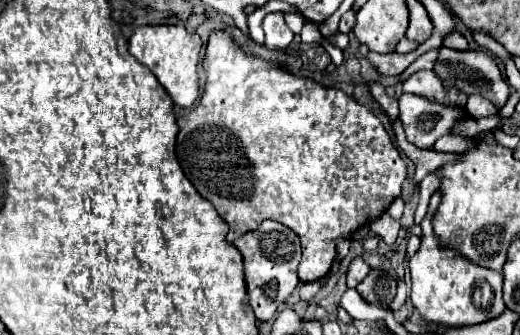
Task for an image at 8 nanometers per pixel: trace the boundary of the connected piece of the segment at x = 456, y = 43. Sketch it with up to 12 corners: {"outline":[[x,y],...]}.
{"outline":[[458,31],[449,33],[443,45],[460,51],[469,49],[467,39]]}

